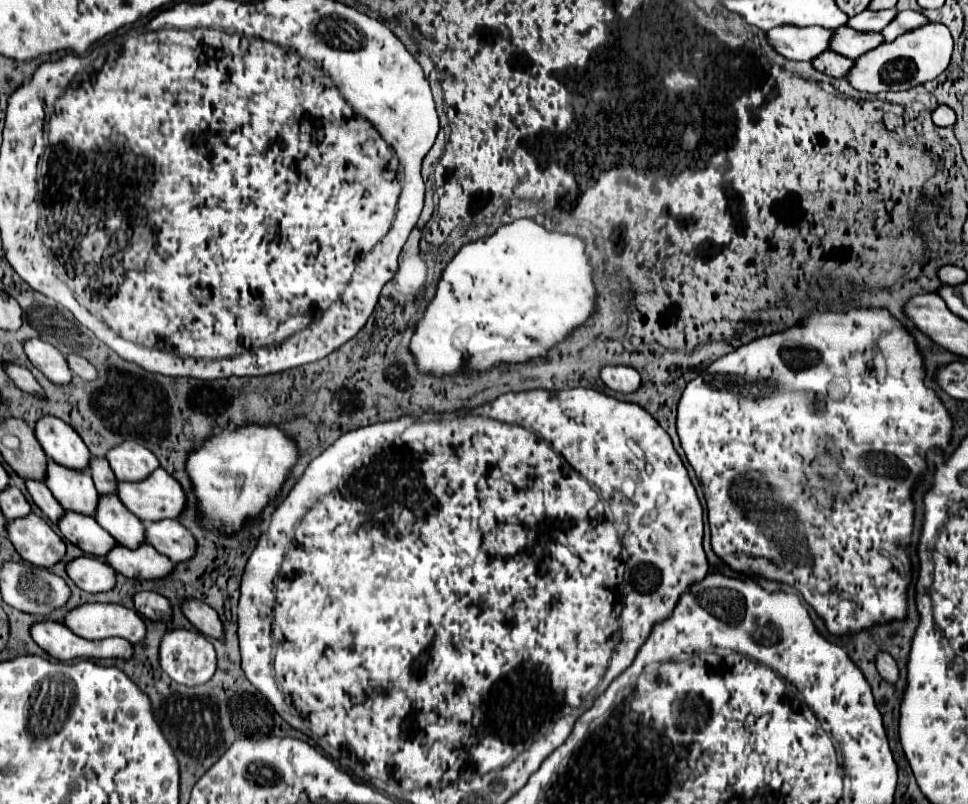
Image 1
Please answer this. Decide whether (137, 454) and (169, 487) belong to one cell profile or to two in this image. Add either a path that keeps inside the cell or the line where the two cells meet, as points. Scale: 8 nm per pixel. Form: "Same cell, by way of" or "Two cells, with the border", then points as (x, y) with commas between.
Two cells, with the border (118, 482), (138, 483), (139, 481), (143, 481), (143, 479), (147, 479), (147, 477), (150, 477), (157, 469), (160, 468)

